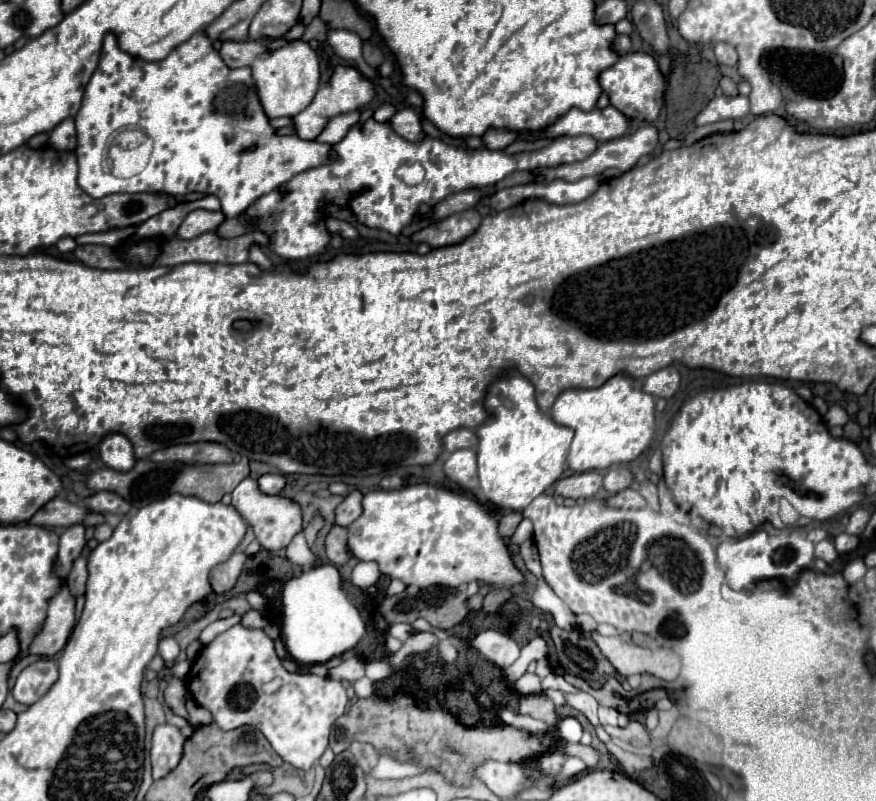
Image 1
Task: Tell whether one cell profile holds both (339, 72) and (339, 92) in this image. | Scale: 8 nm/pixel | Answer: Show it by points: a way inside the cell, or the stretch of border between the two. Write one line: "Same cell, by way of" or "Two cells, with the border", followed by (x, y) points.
Same cell, by way of (338, 83)

